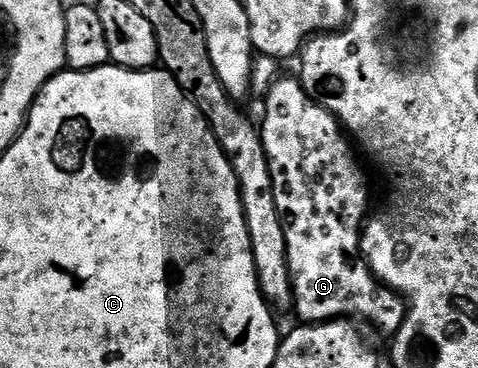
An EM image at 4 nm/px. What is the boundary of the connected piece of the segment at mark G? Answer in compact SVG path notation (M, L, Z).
M280 76L267 90L265 100L261 132L273 179L273 199L277 199L277 215L281 215L281 227L285 231L289 275L295 292L294 316L299 316L298 320L303 323L340 319L372 321L383 333L398 333L407 317L403 298L378 281L370 269L350 267L361 256L361 230L368 213L367 177L351 150L348 134L328 109L321 107L303 90L303 82L298 76Z

